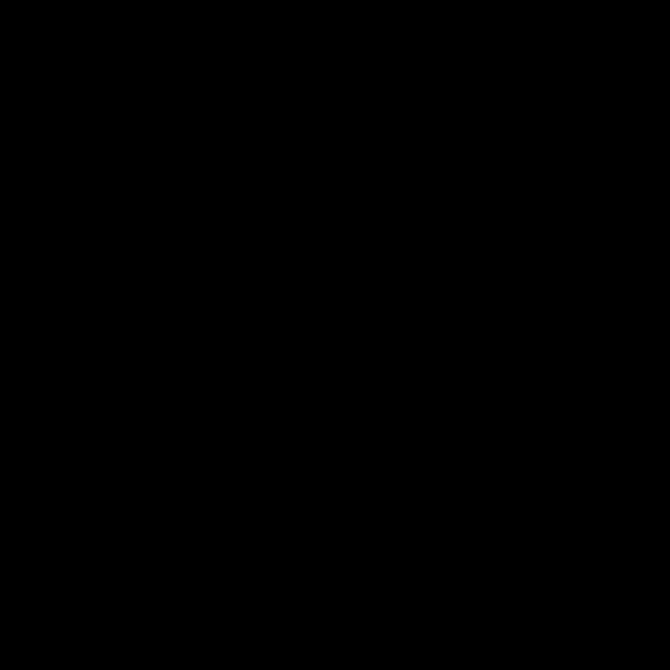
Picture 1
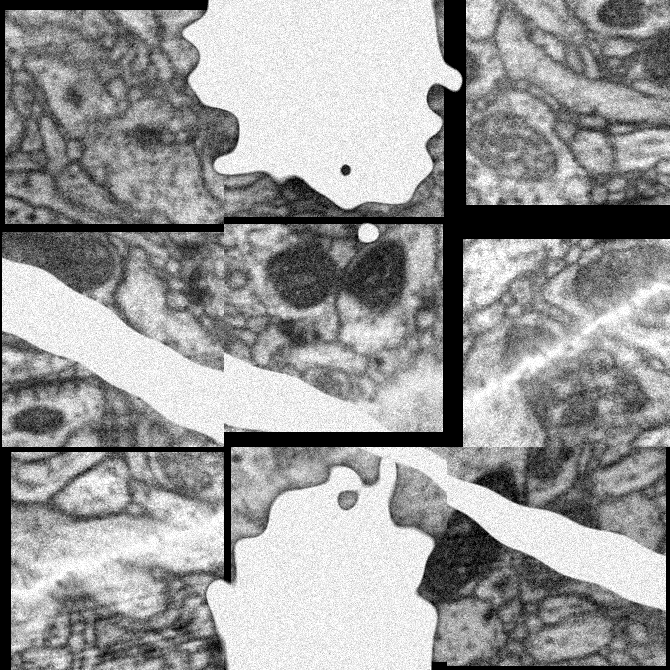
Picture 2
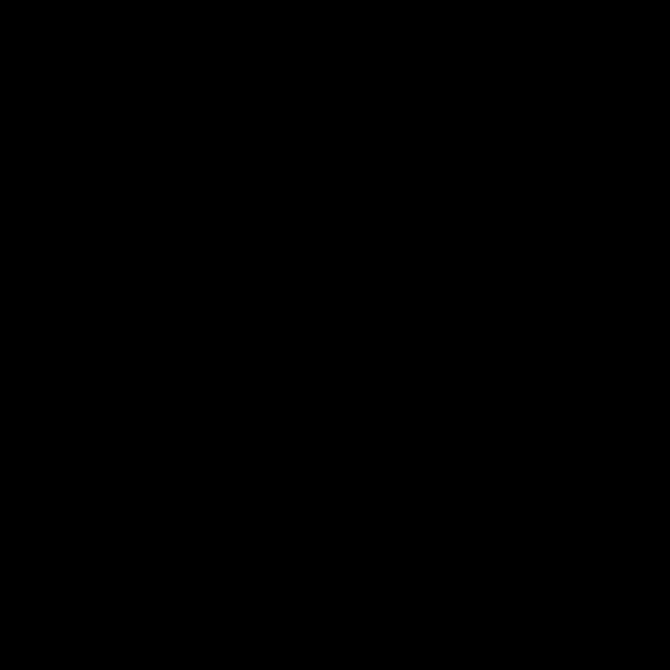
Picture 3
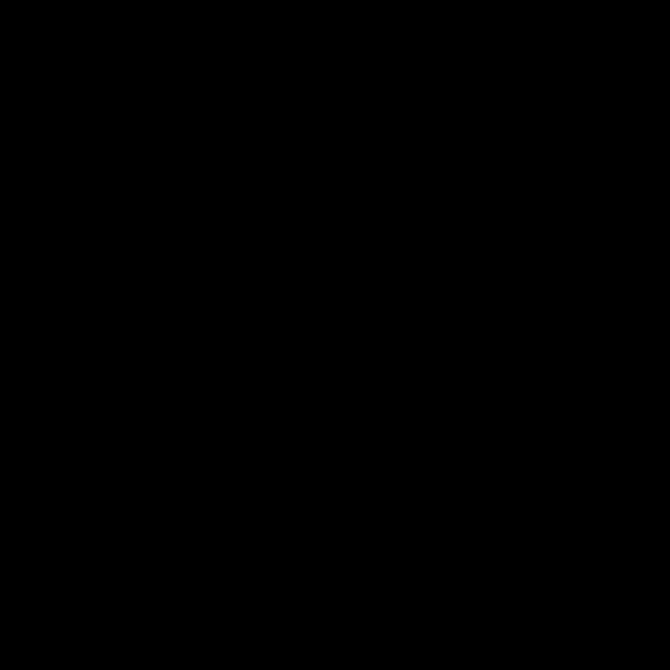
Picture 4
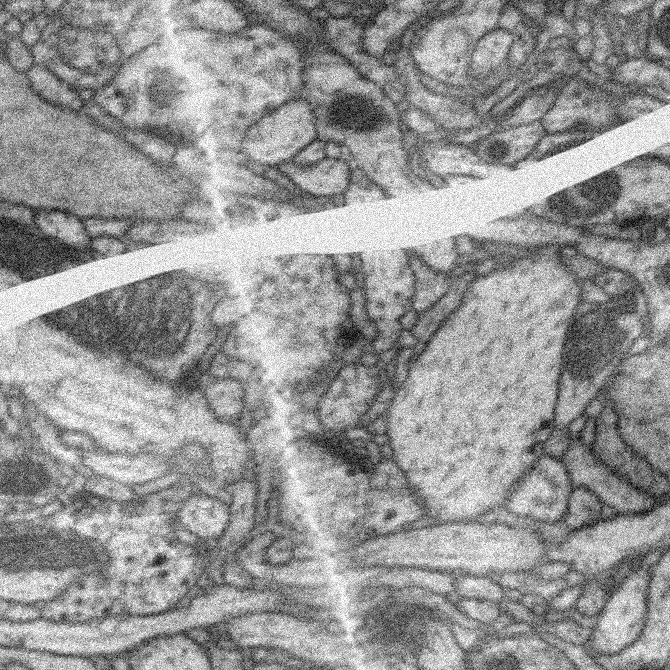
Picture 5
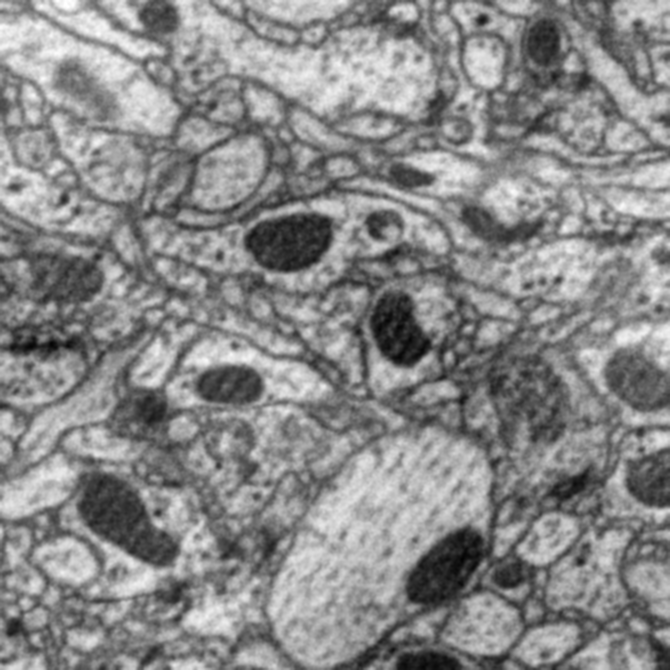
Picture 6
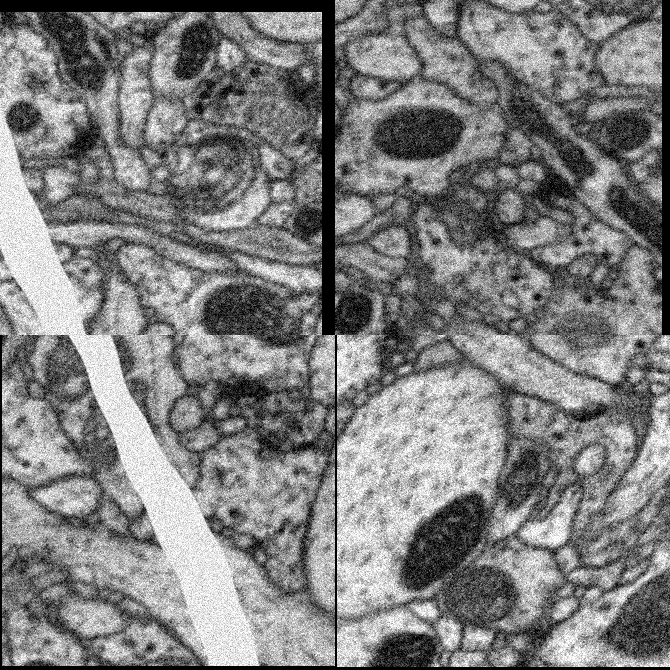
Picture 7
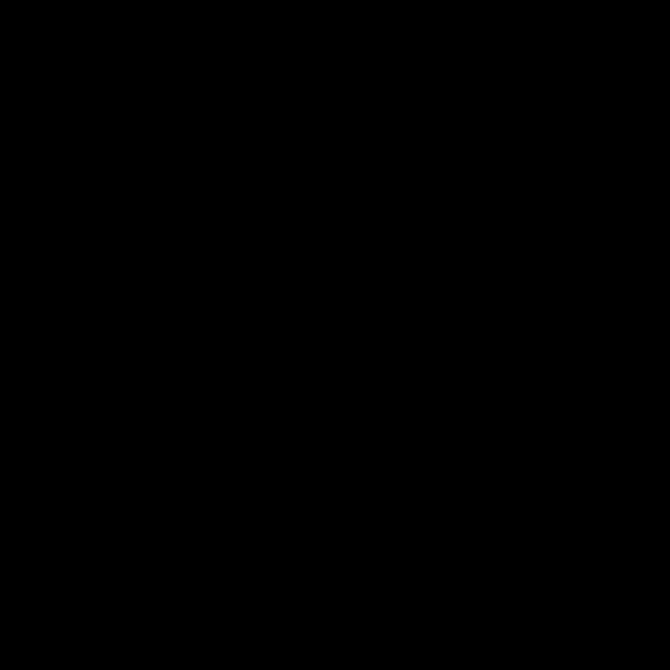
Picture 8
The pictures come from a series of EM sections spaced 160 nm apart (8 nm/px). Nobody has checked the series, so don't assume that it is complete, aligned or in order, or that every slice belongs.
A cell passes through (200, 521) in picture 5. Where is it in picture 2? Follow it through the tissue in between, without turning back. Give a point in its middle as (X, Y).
(108, 490)

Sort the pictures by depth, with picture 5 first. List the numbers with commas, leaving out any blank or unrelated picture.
5, 7, 2, 6

